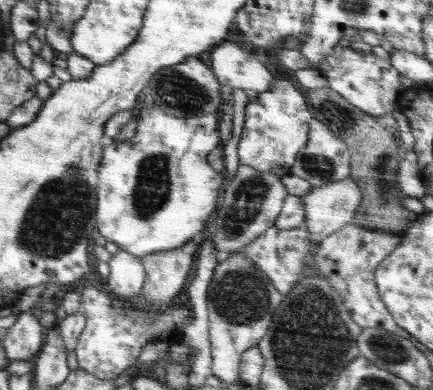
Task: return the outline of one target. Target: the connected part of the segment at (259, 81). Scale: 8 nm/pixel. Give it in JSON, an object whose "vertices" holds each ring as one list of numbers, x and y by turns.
{"vertices":[[221,44,211,52,211,67,221,86,267,92,273,84,273,74,257,56,237,44]]}

